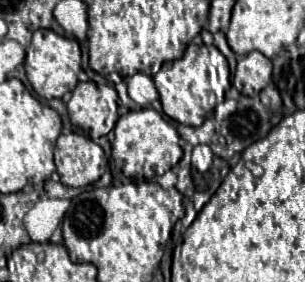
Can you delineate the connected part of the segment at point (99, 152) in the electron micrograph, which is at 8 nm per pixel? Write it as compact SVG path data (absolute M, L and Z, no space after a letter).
M65 132L57 138L54 163L60 181L73 188L83 188L99 180L105 172L105 167L101 166L109 170L103 148L75 132Z

